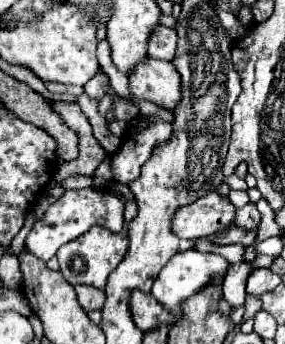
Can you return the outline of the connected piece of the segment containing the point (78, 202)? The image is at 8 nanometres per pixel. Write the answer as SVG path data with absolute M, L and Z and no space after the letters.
M90 187L80 189L80 191L68 189L54 205L48 207L44 219L34 223L30 235L26 237L26 249L30 249L30 253L36 255L38 259L50 261L64 243L80 237L92 225L100 225L100 227L110 229L112 233L120 233L124 229L124 205L122 205L122 201L118 201L118 197L114 197L110 191L96 191Z

